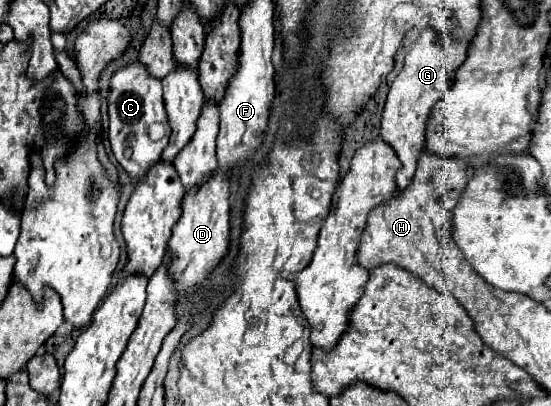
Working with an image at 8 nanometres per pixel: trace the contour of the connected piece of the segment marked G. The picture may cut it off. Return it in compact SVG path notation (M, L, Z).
M430 27L422 31L418 41L412 45L412 49L406 55L404 69L398 73L396 81L392 83L386 99L386 107L382 113L382 127L380 127L380 137L394 149L398 159L402 161L402 169L396 175L396 185L398 193L404 191L416 171L418 157L424 149L424 135L426 135L426 121L432 113L432 107L440 101L440 95L444 95L458 71L458 67L466 59L466 43L464 41L454 41L450 45L440 43L436 39L436 31Z

